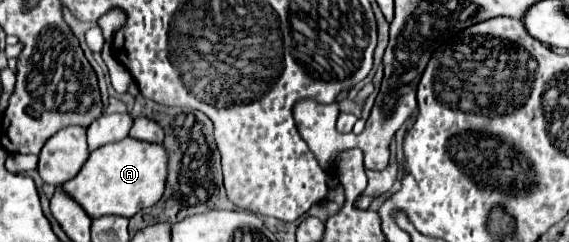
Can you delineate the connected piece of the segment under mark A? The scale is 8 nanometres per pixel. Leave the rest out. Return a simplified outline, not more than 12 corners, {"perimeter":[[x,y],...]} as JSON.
{"perimeter":[[125,137],[63,189],[91,219],[133,217],[165,189],[167,153]]}

